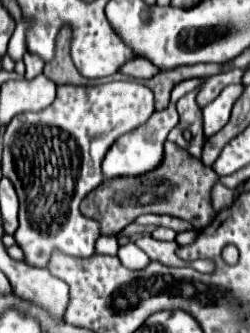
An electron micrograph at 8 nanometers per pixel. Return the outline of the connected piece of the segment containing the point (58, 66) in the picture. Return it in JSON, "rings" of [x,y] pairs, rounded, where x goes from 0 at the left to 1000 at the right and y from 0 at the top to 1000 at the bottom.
{"rings":[[[248,81],[224,117],[224,171],[176,195],[176,225],[200,231],[264,231],[264,249],[296,249],[296,255],[384,255],[384,249],[432,249],[432,243],[464,243],[488,237],[488,225],[448,225],[448,231],[416,231],[416,237],[344,237],[328,231],[288,177],[280,177],[280,87]]]}

